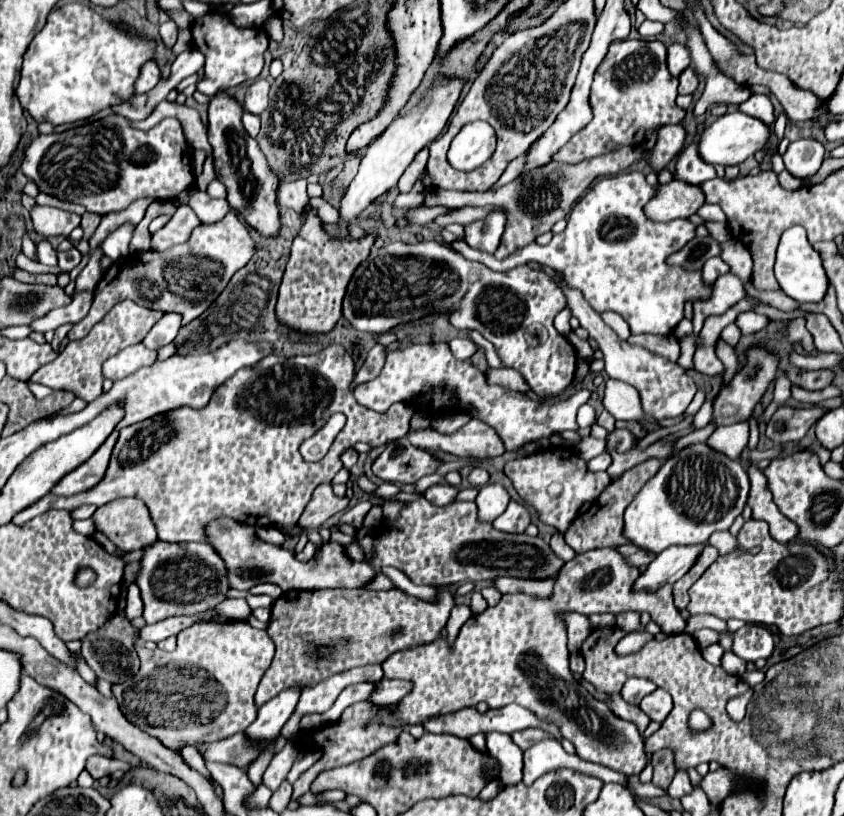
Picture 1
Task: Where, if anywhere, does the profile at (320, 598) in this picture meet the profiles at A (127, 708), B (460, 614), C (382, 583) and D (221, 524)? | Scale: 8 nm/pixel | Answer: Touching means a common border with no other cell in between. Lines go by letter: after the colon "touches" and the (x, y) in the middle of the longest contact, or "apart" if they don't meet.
A: touches (268, 666)
B: touches (447, 619)
C: touches (380, 590)
D: touches (324, 588)

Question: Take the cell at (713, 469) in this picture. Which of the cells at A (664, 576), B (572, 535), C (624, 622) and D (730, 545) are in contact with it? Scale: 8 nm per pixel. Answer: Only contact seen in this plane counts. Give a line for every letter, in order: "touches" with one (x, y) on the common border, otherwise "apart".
A: touches (677, 544)
B: touches (632, 500)
C: apart
D: touches (716, 531)

